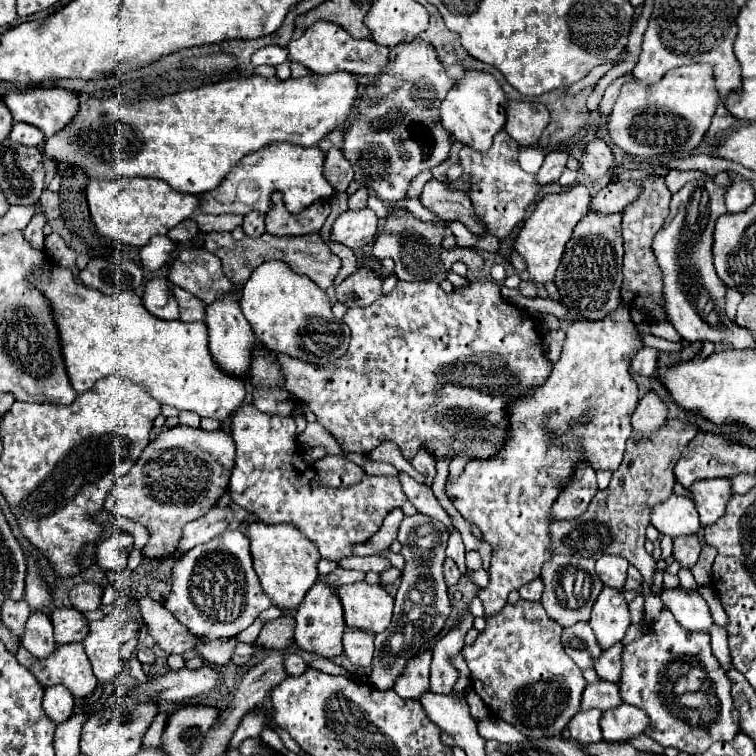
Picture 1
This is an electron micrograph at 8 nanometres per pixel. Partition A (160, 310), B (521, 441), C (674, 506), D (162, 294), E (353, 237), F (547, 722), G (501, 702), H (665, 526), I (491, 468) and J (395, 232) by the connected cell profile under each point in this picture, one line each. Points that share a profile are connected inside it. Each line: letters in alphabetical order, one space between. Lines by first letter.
A D
B I
C H
E
F G
J

